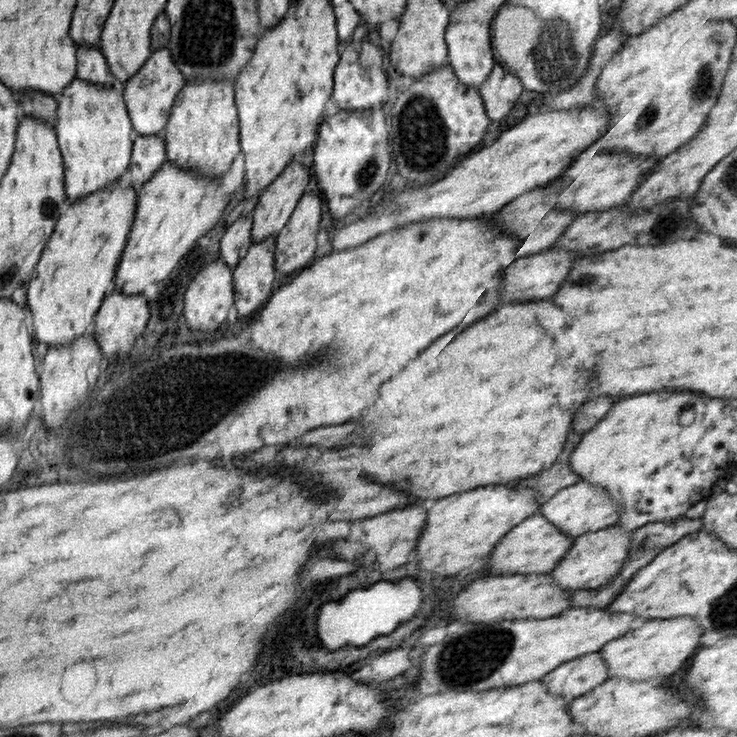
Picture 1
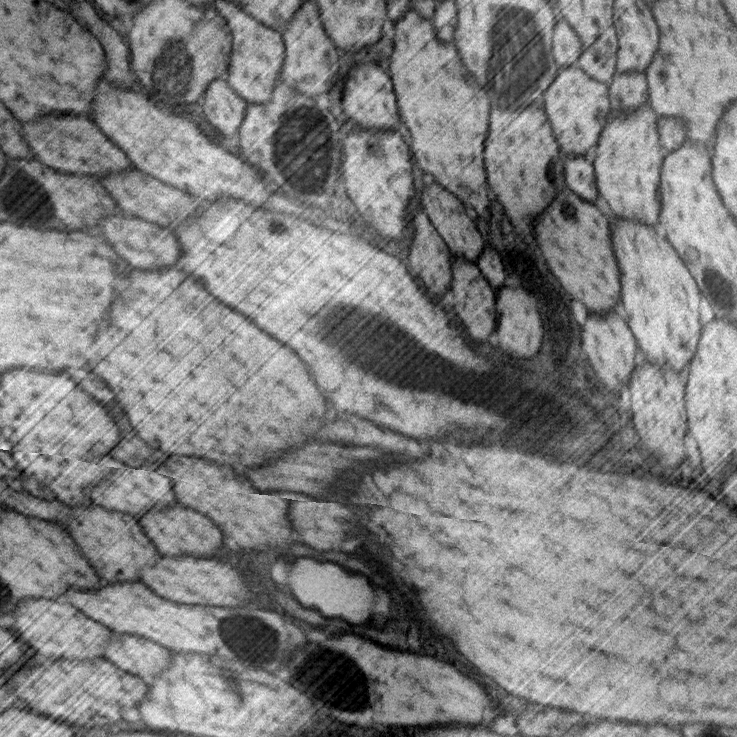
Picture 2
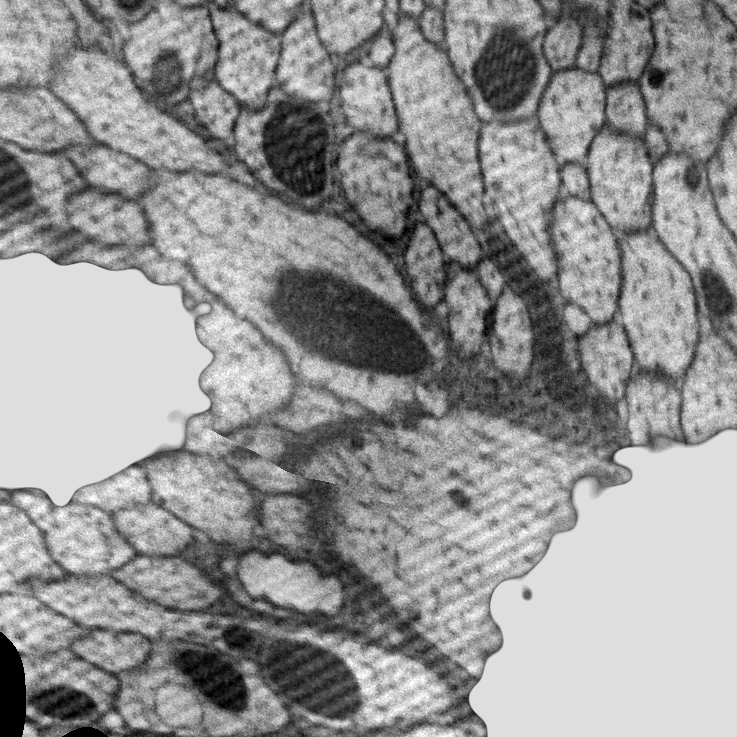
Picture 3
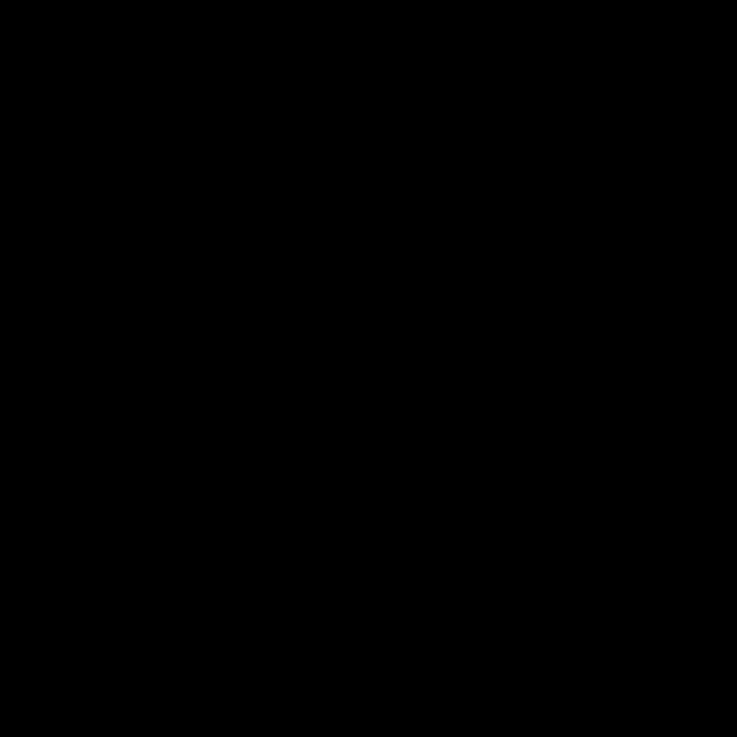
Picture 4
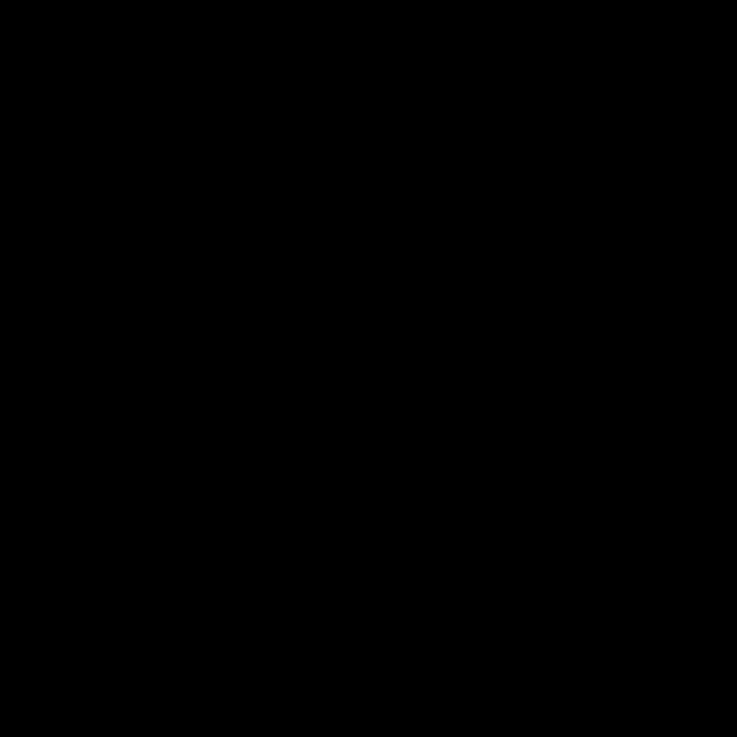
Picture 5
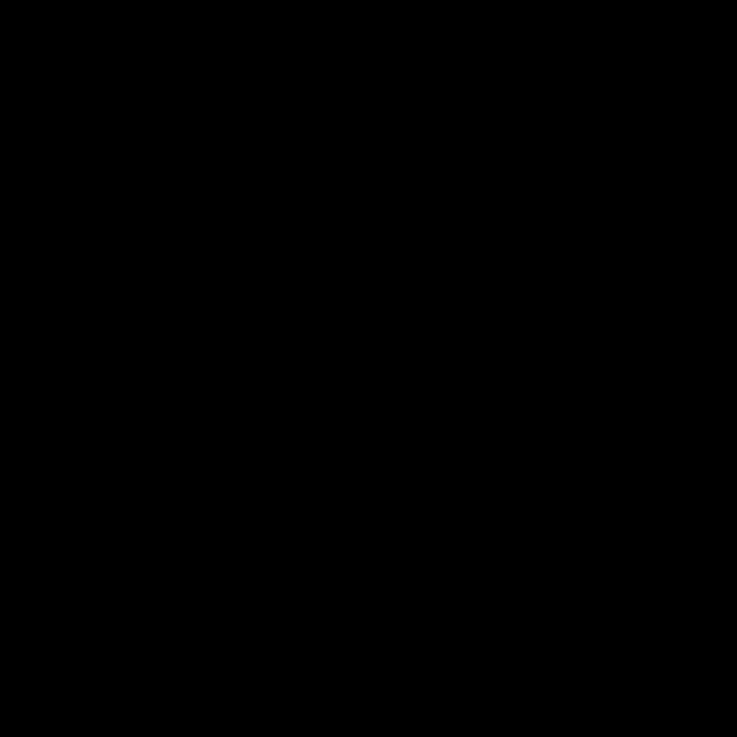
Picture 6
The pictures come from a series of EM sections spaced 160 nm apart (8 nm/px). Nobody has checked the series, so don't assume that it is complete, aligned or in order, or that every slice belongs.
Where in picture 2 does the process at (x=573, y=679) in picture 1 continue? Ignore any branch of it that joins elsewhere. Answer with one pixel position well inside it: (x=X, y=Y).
(x=143, y=657)

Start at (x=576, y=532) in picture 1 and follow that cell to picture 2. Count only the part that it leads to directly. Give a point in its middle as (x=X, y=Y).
(x=134, y=488)

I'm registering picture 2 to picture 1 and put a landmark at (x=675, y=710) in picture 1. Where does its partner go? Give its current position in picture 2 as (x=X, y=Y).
(x=67, y=700)

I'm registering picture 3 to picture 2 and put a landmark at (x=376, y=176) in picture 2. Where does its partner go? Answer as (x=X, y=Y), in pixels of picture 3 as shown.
(x=374, y=169)

